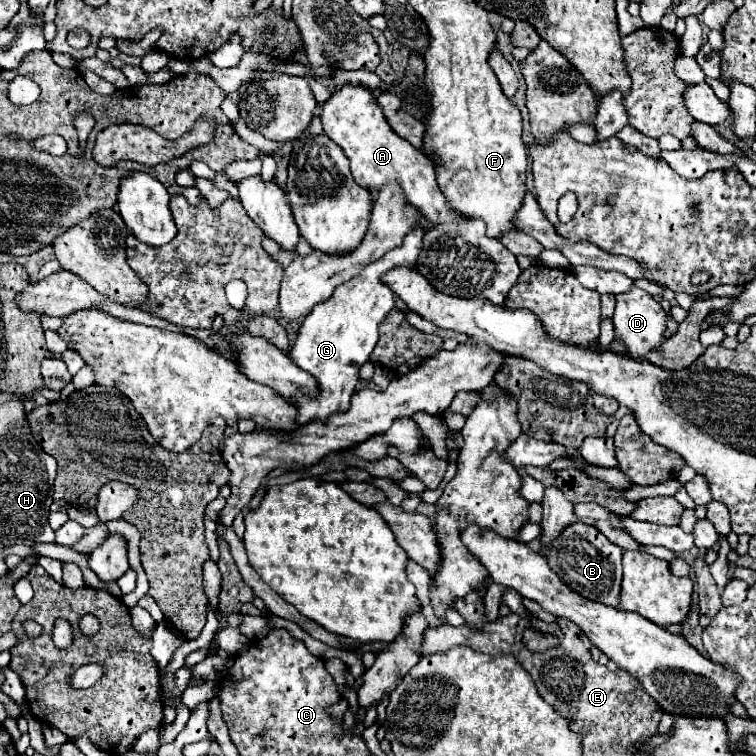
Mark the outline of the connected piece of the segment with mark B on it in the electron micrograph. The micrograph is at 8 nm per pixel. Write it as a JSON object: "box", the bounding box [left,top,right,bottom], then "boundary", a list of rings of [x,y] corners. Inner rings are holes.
{"box":[549,522,623,606],"boundary":[[[577,522],[567,526],[561,536],[551,546],[549,566],[559,574],[559,578],[577,594],[601,602],[605,606],[619,606],[621,590],[621,556],[623,550],[611,544],[597,528]]]}

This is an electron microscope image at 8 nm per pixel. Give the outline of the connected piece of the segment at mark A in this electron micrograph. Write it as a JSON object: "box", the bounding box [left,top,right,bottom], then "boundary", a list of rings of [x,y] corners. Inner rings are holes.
{"box":[321,84,465,224],"boundary":[[[345,84],[335,90],[331,98],[321,106],[321,122],[325,134],[343,148],[345,156],[351,160],[351,172],[359,186],[369,190],[379,190],[387,182],[397,182],[407,200],[419,208],[419,212],[433,224],[441,222],[463,222],[465,218],[453,212],[437,186],[437,176],[433,162],[417,148],[409,146],[401,136],[397,136],[385,122],[385,114],[377,104],[371,88],[363,84]]]}

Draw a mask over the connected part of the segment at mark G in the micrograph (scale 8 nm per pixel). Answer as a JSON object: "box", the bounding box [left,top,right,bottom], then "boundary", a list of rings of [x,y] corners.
{"box":[289,228,425,426],"boundary":[[[419,228],[409,232],[401,248],[395,248],[377,262],[365,266],[355,278],[337,286],[329,300],[319,302],[305,316],[289,356],[299,368],[307,370],[317,380],[319,394],[309,396],[297,392],[291,396],[291,404],[297,408],[295,422],[299,426],[313,420],[327,422],[331,414],[349,410],[349,400],[359,380],[359,366],[363,366],[369,360],[379,340],[379,324],[395,306],[395,294],[379,280],[379,276],[395,266],[415,266],[417,254],[421,252],[423,234],[425,230]]]}

